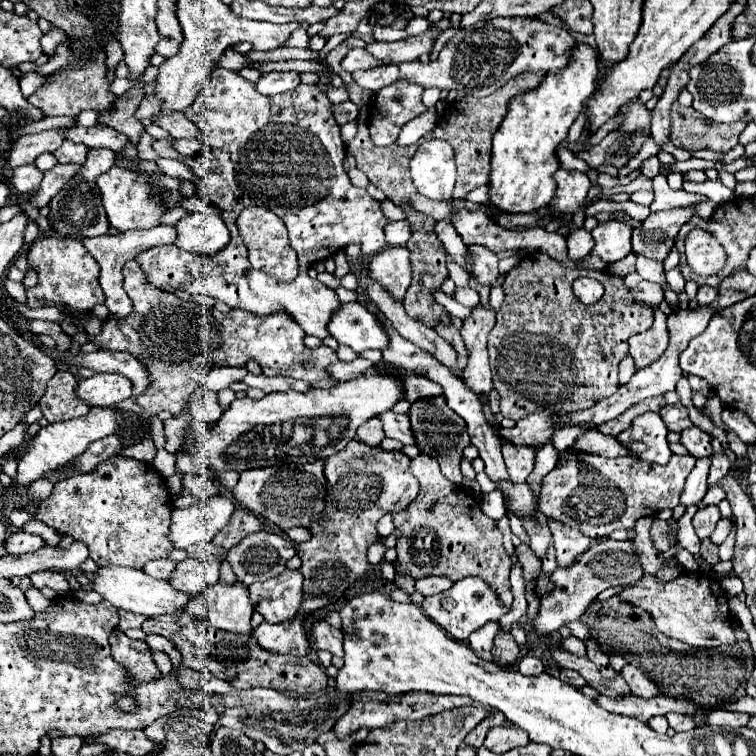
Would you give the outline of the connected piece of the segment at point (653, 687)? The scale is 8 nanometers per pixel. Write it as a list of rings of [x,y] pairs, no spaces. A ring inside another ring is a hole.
[[[626,665],[626,667],[622,669],[620,675],[628,681],[632,693],[634,693],[636,697],[650,699],[650,697],[658,697],[658,695],[662,695],[660,687],[658,687],[652,679],[648,679],[648,677],[646,677],[638,667],[634,667],[634,665]]]

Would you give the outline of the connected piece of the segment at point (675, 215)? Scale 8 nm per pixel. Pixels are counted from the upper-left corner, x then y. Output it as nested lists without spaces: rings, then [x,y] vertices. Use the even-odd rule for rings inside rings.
[[[694,207],[670,209],[648,215],[648,219],[642,221],[642,227],[634,229],[632,233],[634,253],[642,253],[646,257],[664,261],[670,247],[674,247],[672,239],[678,235],[680,227],[688,223],[694,215],[698,215]]]

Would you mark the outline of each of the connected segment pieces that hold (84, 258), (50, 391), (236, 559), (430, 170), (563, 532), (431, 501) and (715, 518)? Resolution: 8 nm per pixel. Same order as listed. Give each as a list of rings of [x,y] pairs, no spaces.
[[[44,237],[34,241],[32,249],[28,249],[28,263],[36,265],[40,277],[38,285],[32,289],[26,289],[26,301],[28,307],[42,307],[44,303],[54,303],[62,305],[72,315],[80,313],[90,313],[94,305],[102,305],[106,301],[104,291],[100,289],[98,275],[100,267],[96,265],[96,259],[88,255],[84,245],[74,239],[56,239],[56,237]]]
[[[58,371],[50,381],[44,397],[40,399],[40,407],[44,417],[50,423],[56,421],[68,421],[74,417],[82,417],[90,411],[90,405],[86,405],[76,395],[76,377],[68,371]]]
[[[258,531],[234,545],[226,559],[236,577],[250,585],[254,581],[266,581],[268,577],[280,575],[286,569],[286,561],[294,555],[294,543],[286,535]]]
[[[426,141],[416,151],[416,191],[428,199],[452,201],[457,177],[454,151],[446,141]]]
[[[548,521],[548,527],[554,537],[554,547],[556,547],[556,557],[560,567],[572,565],[578,555],[582,555],[590,547],[590,539],[577,529],[566,527],[556,521]]]
[[[422,453],[412,459],[410,469],[420,481],[420,493],[412,505],[392,515],[398,533],[396,573],[410,575],[412,579],[446,575],[452,581],[476,575],[488,581],[496,593],[508,591],[512,557],[504,549],[502,533],[496,521],[482,513],[478,501],[464,487],[454,485],[440,473],[436,457]]]
[[[708,505],[706,509],[696,511],[696,515],[692,517],[692,525],[700,539],[708,539],[718,521],[720,521],[720,511],[716,505]]]

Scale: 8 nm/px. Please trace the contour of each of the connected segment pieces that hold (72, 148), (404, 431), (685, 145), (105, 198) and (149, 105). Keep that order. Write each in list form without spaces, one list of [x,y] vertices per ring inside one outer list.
[[[66,139],[52,155],[58,159],[58,163],[84,163],[86,153],[88,153],[86,145]]]
[[[388,411],[388,413],[382,413],[378,417],[384,425],[384,433],[386,437],[392,437],[392,439],[398,439],[402,441],[404,445],[416,445],[416,439],[412,435],[412,427],[410,427],[410,419],[408,415],[398,415],[394,411]]]
[[[678,101],[672,103],[672,129],[670,143],[674,147],[696,151],[696,149],[712,149],[716,153],[728,153],[738,145],[738,137],[746,123],[714,123],[704,119],[692,107],[682,107]]]
[[[110,167],[96,179],[96,187],[102,195],[102,205],[108,215],[108,221],[118,231],[130,231],[130,229],[150,229],[158,225],[160,215],[166,211],[166,207],[174,207],[182,195],[180,195],[180,179],[170,175],[144,175],[132,173],[122,167]]]
[[[146,95],[144,101],[140,103],[140,109],[138,109],[136,115],[140,119],[146,119],[146,117],[152,117],[156,113],[160,113],[160,99],[156,95]]]

